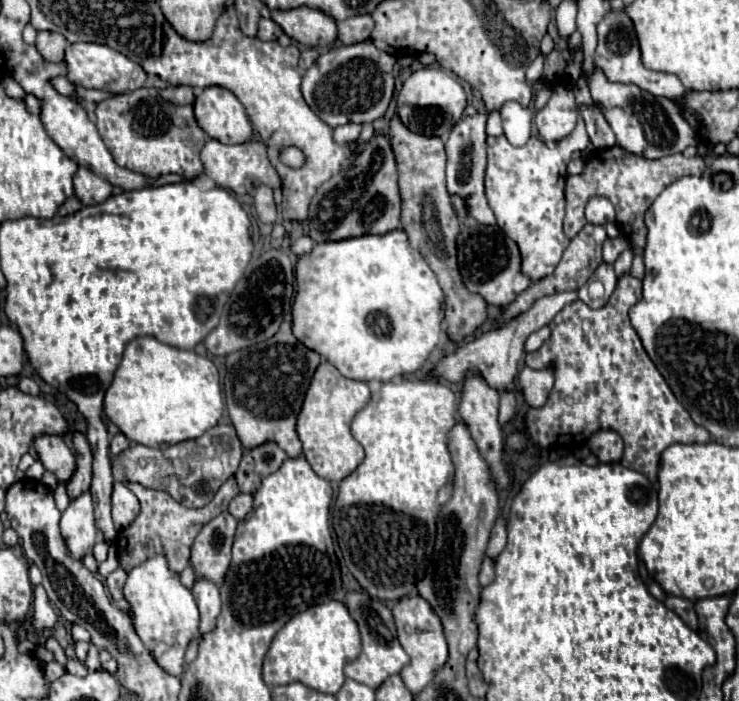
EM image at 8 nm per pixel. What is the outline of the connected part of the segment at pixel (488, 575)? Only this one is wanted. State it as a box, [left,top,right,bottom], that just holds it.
[479,558,495,586]

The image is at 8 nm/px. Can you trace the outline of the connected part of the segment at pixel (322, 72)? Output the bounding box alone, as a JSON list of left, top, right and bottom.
[303,40,395,128]

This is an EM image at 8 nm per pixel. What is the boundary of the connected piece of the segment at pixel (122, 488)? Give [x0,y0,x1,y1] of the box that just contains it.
[111,482,139,530]

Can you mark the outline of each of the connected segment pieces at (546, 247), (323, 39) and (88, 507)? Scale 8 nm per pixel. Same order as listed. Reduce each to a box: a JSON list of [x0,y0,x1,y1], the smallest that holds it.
[[485,120,589,280],[271,6,337,46],[59,492,97,560]]

